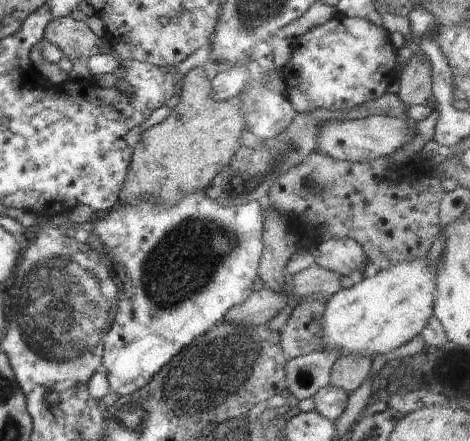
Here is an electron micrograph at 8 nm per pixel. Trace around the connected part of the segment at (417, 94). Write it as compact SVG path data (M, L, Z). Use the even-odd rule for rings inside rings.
M426 56L411 57L406 64L398 83L401 85L396 96L405 107L430 105L437 109L438 102L432 94L431 66Z

